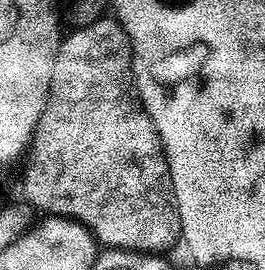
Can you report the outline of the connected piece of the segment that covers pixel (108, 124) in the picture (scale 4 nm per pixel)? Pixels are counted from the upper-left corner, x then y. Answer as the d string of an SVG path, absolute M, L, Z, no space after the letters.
M103 17L87 25L71 30L71 35L61 40L58 45L58 56L54 58L54 71L50 74L50 100L46 104L40 121L34 128L30 145L24 152L22 163L22 191L25 202L34 208L35 212L45 213L50 217L65 217L82 223L94 234L95 240L103 248L119 251L141 251L143 253L166 253L169 247L179 246L182 237L180 213L176 209L172 181L168 173L168 161L162 148L160 137L156 133L156 125L142 108L142 101L136 94L136 88L130 69L130 42L120 26L117 18Z

